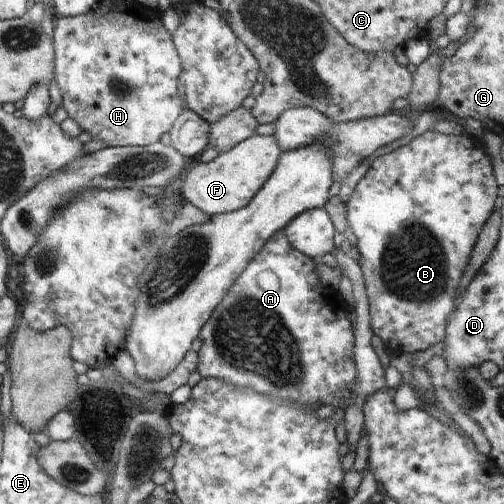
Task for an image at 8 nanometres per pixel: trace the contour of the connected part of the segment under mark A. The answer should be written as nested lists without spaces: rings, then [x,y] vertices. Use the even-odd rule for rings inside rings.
[[[278,231],[268,239],[247,270],[227,290],[200,331],[202,347],[197,352],[197,370],[201,378],[223,380],[237,387],[251,388],[269,399],[301,407],[308,405],[313,410],[320,407],[320,399],[324,405],[346,410],[357,380],[353,359],[355,335],[346,317],[350,304],[344,301],[337,289],[320,281],[315,271],[317,263],[317,260],[290,247],[284,231]]]

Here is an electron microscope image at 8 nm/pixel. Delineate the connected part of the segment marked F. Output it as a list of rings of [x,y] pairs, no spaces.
[[[254,134],[214,160],[192,166],[182,178],[182,196],[210,217],[244,208],[270,178],[282,153],[274,135]]]

